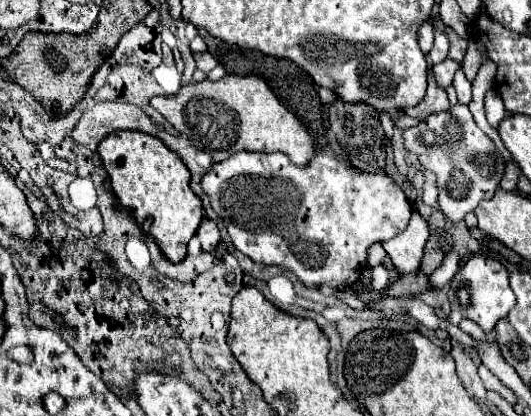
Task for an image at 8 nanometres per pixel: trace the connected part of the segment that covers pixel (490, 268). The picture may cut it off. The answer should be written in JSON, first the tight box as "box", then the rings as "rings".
{"box":[447,255,515,333],"rings":[[[473,255],[459,269],[459,273],[453,277],[453,281],[449,285],[447,295],[449,295],[453,315],[461,315],[463,319],[475,321],[485,333],[489,333],[499,319],[507,317],[507,313],[515,305],[515,295],[509,287],[507,269],[497,259],[489,259],[489,257],[483,257],[483,255]]]}

